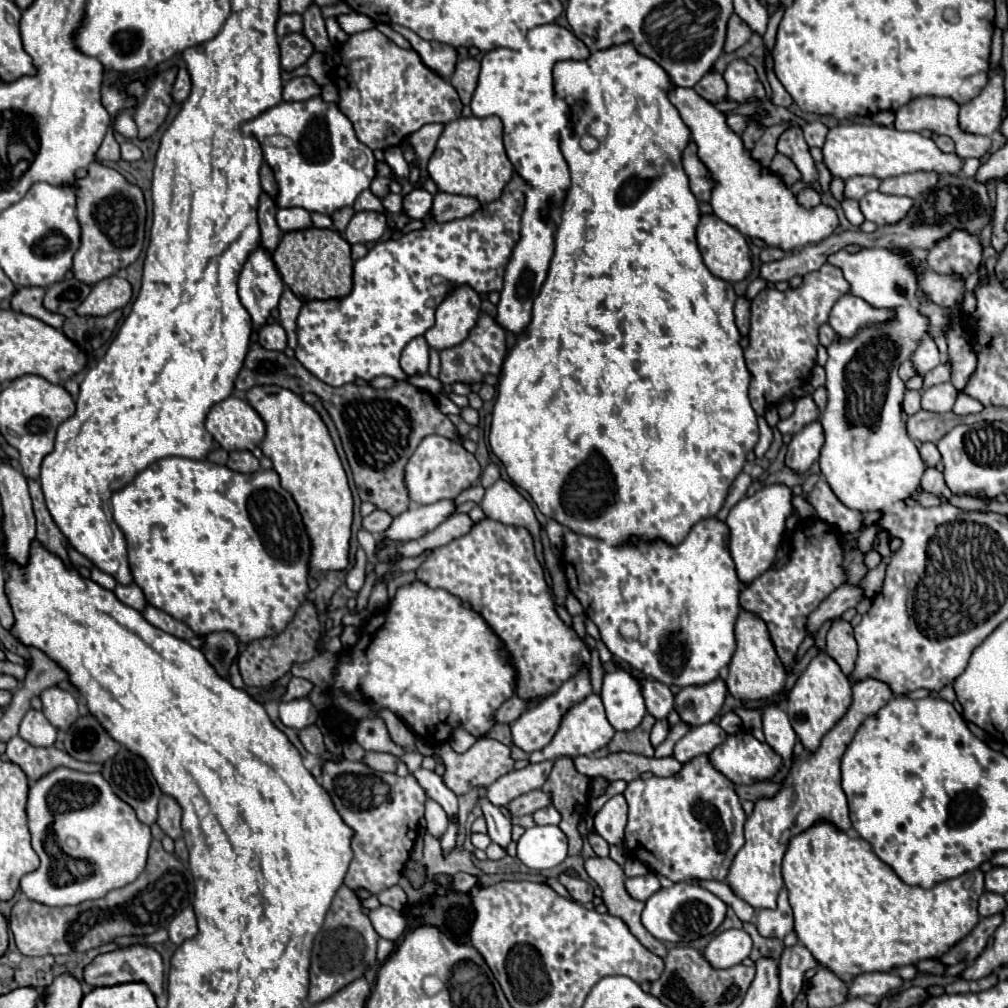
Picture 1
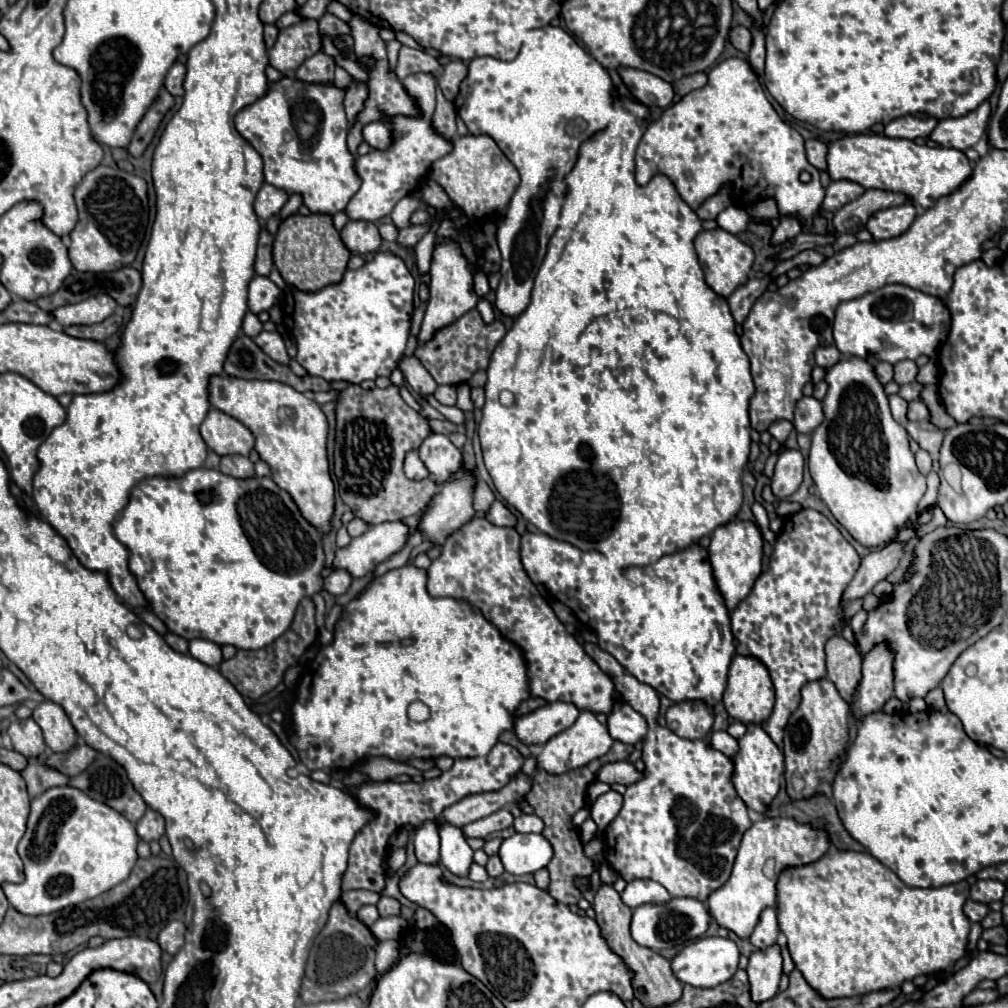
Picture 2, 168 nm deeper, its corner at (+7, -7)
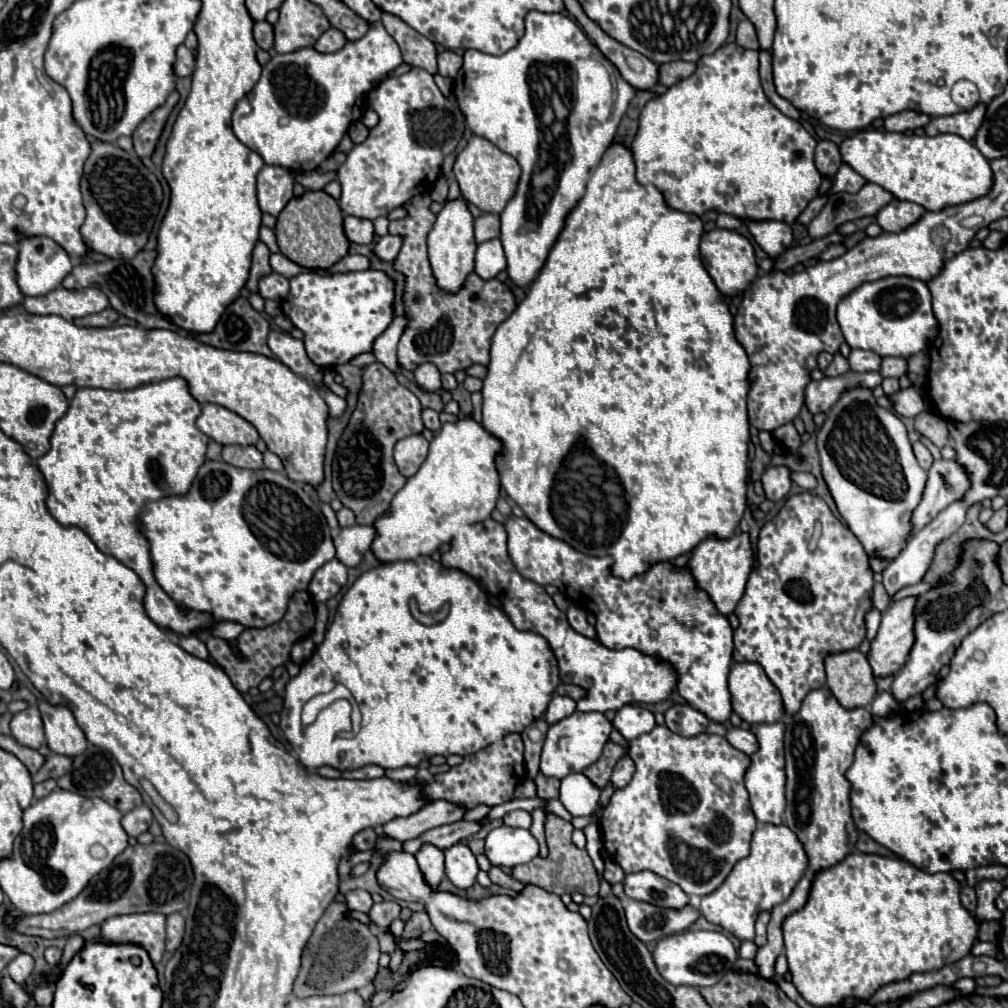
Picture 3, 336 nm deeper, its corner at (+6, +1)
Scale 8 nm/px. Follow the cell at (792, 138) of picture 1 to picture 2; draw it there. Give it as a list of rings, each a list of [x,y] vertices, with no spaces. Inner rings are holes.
[[[728,58],[718,62],[708,72],[708,84],[704,88],[688,92],[684,98],[664,108],[658,120],[648,124],[636,150],[636,182],[644,186],[656,174],[668,176],[676,186],[680,198],[692,210],[714,196],[720,188],[728,186],[734,206],[748,208],[758,200],[774,198],[780,218],[794,216],[800,220],[802,228],[810,228],[812,218],[820,210],[820,204],[824,200],[820,172],[806,160],[804,138],[776,114],[774,106],[764,94],[762,84],[758,82],[758,76],[744,58]],[[802,170],[812,176],[810,182],[800,182]]]

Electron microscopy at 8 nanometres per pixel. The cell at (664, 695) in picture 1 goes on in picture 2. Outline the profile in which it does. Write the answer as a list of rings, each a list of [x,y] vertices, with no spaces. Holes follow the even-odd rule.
[[[584,642],[584,650],[594,658],[594,662],[614,678],[618,692],[624,700],[640,712],[648,722],[648,736],[642,742],[642,760],[646,764],[644,778],[634,782],[624,792],[624,806],[618,816],[604,830],[604,858],[618,872],[620,878],[632,882],[636,878],[648,878],[662,884],[672,896],[688,896],[706,902],[708,896],[718,890],[732,872],[734,858],[740,848],[740,840],[748,826],[752,826],[748,808],[732,786],[734,762],[708,746],[708,740],[686,740],[676,736],[672,730],[656,724],[658,716],[658,694],[652,686],[638,682],[628,674],[612,654],[602,650],[598,644]]]

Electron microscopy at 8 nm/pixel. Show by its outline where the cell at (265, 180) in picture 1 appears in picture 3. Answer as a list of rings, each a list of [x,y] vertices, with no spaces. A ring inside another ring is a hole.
[[[263,166],[257,174],[259,208],[271,216],[279,212],[293,198],[293,172],[281,166]]]

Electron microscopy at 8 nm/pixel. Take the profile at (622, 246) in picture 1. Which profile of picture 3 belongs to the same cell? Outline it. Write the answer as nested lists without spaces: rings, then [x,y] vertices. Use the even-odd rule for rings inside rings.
[[[613,142],[605,150],[601,162],[589,172],[587,190],[577,206],[567,214],[565,226],[525,300],[497,328],[491,342],[489,372],[481,390],[483,428],[503,446],[495,456],[501,486],[509,498],[519,504],[525,516],[549,536],[565,540],[583,554],[615,558],[615,568],[611,570],[623,580],[643,574],[653,562],[673,560],[679,554],[689,552],[711,534],[719,538],[733,536],[747,504],[747,394],[751,388],[751,364],[743,346],[735,338],[729,306],[701,262],[701,234],[701,218],[697,214],[673,210],[655,186],[641,186],[635,180],[631,148],[621,142]]]

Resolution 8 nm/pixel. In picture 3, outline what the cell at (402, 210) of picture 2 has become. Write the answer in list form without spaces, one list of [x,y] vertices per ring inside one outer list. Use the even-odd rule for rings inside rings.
[[[429,194],[413,196],[405,202],[407,216],[401,220],[393,220],[389,224],[391,234],[401,234],[405,238],[399,256],[395,258],[395,268],[407,276],[405,284],[405,310],[409,316],[409,324],[399,340],[399,364],[407,370],[415,370],[423,362],[431,362],[439,368],[441,374],[455,374],[457,370],[465,370],[471,364],[489,362],[489,344],[491,336],[509,314],[515,310],[515,298],[505,284],[499,280],[481,280],[477,274],[471,274],[465,286],[457,294],[445,294],[437,288],[429,260],[427,260],[427,232],[435,222],[435,214],[431,214]]]

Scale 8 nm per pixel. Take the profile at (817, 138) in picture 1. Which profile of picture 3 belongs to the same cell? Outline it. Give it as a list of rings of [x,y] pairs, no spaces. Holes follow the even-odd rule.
[[[819,140],[815,148],[815,166],[825,176],[835,176],[839,166],[843,164],[839,148],[831,140]]]

